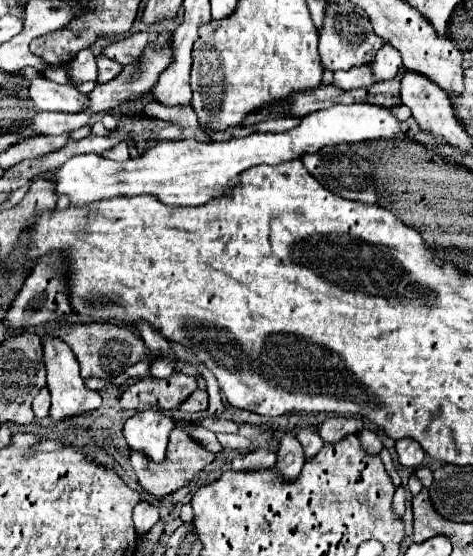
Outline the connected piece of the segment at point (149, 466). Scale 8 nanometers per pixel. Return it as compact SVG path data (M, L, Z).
M175 427L170 434L171 440L167 447L167 457L165 457L163 463L149 463L143 455L137 455L137 453L131 451L131 465L133 465L135 473L137 473L139 485L141 485L149 495L155 495L155 497L165 497L165 495L177 491L179 487L187 485L187 483L193 479L193 475L195 475L197 471L201 471L207 463L211 463L211 461L215 459L213 453L211 453L211 457L209 457L209 451L205 451L199 443L195 443L183 429Z

